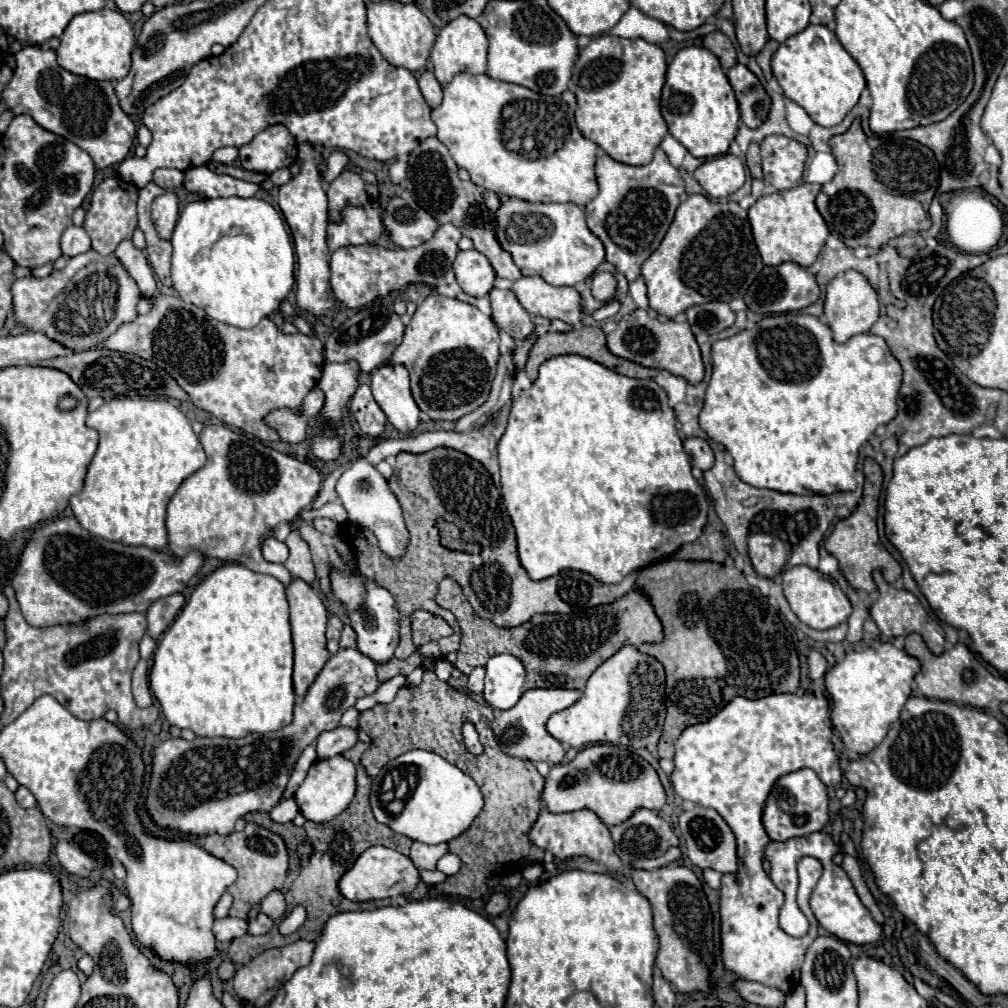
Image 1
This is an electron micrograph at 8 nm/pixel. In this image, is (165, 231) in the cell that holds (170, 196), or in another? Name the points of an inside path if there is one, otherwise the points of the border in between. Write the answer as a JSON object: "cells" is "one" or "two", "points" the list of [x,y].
{"cells":"one","points":[[165,213]]}

